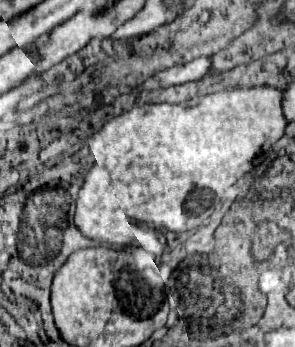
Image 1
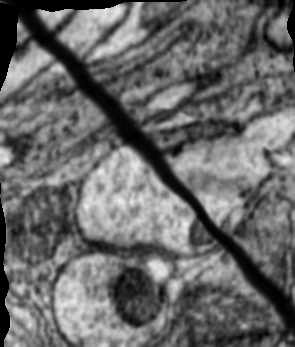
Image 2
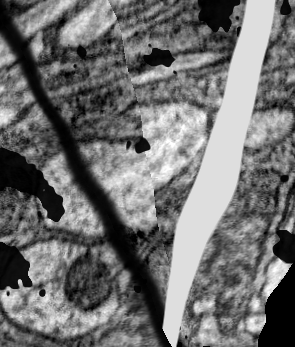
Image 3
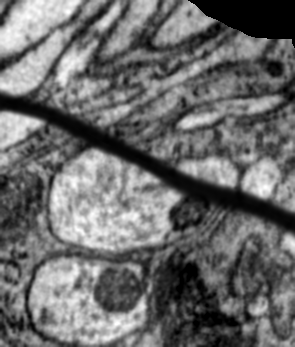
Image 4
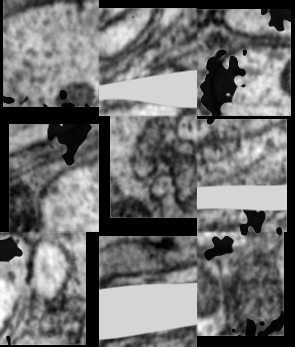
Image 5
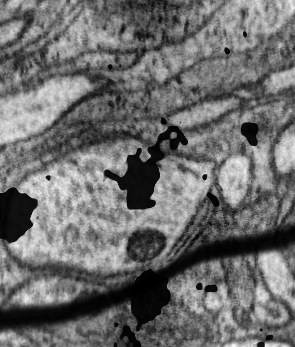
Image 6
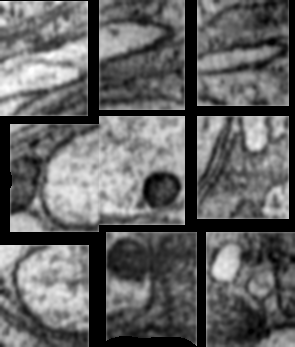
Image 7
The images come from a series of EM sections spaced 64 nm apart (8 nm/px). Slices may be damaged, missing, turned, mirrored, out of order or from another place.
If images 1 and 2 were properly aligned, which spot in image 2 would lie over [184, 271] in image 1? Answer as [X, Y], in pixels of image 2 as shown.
[196, 294]

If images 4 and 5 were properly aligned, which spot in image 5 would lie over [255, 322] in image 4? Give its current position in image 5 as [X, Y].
[160, 197]

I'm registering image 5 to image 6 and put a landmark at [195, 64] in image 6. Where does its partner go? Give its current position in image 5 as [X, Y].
[105, 251]

